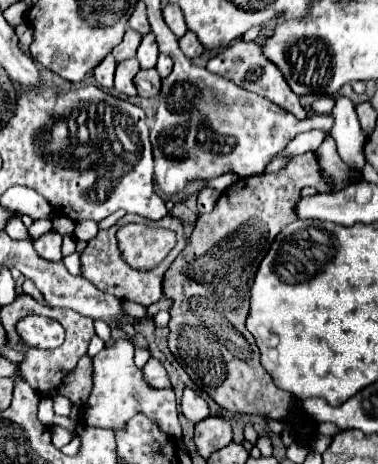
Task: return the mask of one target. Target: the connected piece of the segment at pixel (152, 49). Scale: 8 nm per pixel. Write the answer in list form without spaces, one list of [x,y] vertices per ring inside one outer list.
[[[146,34],[138,46],[138,54],[136,54],[140,68],[154,68],[156,66],[156,58],[158,58],[158,44],[154,34]]]

